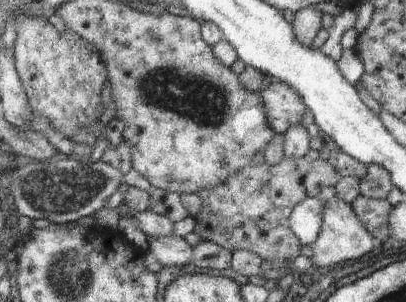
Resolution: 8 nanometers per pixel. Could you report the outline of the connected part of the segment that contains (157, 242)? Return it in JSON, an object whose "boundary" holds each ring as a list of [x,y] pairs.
{"boundary":[[[147,237],[149,250],[163,266],[185,267],[193,258],[193,247],[183,237]]]}

